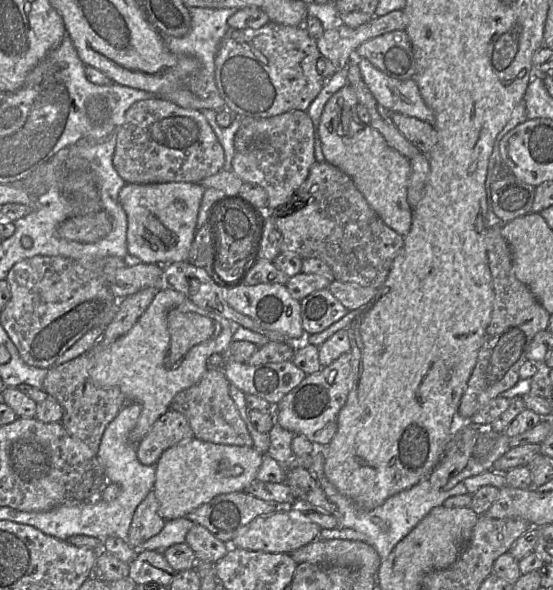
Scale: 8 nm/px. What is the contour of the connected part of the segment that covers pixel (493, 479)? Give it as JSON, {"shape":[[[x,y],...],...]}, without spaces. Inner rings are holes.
{"shape":[[[317,446],[313,453],[312,464],[310,466],[311,474],[322,487],[328,499],[335,505],[334,515],[338,520],[338,526],[351,528],[365,534],[368,537],[366,543],[377,551],[382,560],[389,556],[397,543],[407,536],[433,508],[443,505],[444,501],[448,498],[466,493],[474,494],[483,486],[495,486],[499,489],[506,486],[505,474],[494,472],[493,470],[466,478],[463,482],[458,483],[447,491],[434,489],[429,481],[424,479],[415,486],[391,496],[382,505],[372,510],[366,510],[341,494],[326,478],[324,473],[325,447]]]}

